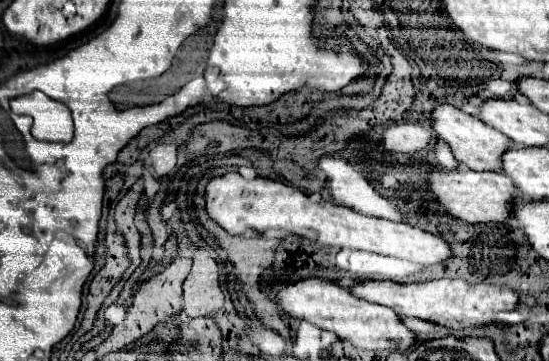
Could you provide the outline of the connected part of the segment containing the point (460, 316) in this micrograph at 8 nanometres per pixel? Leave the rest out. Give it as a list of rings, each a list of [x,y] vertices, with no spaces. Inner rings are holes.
[[[364,279],[348,289],[352,295],[362,297],[372,303],[386,305],[396,313],[434,321],[448,329],[466,329],[480,325],[498,325],[498,311],[512,311],[518,303],[518,295],[510,287],[488,285],[488,283],[468,283],[462,279],[432,279],[424,283],[394,283],[394,281],[370,281]]]

